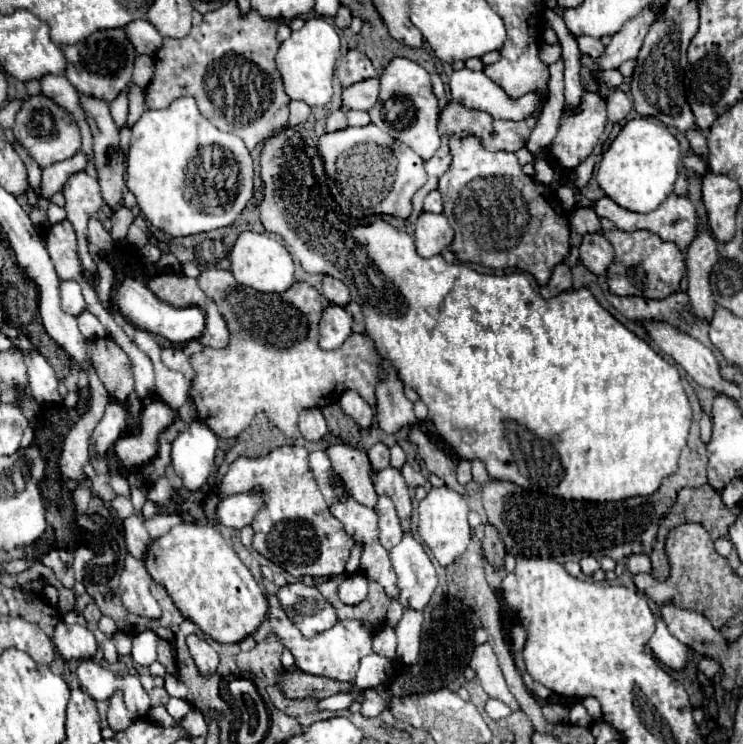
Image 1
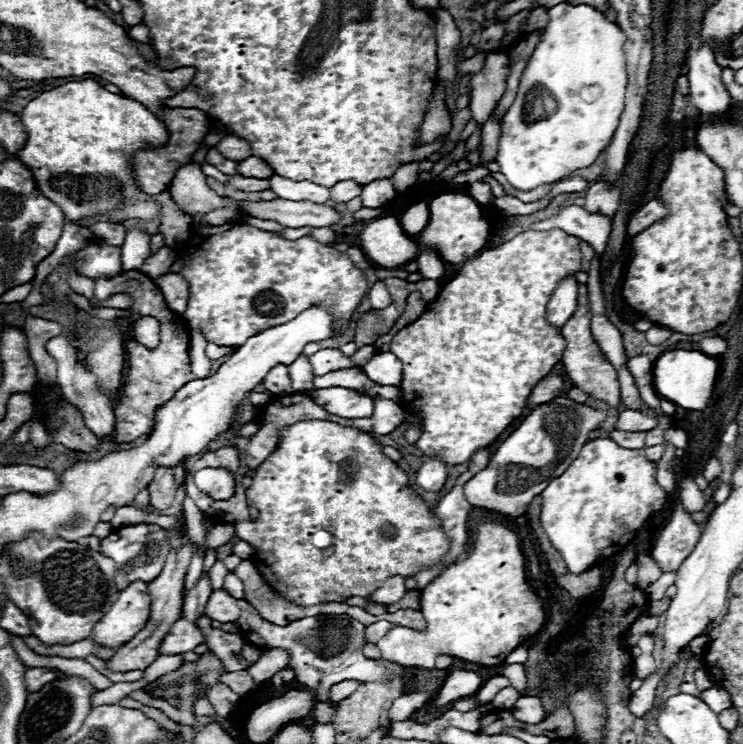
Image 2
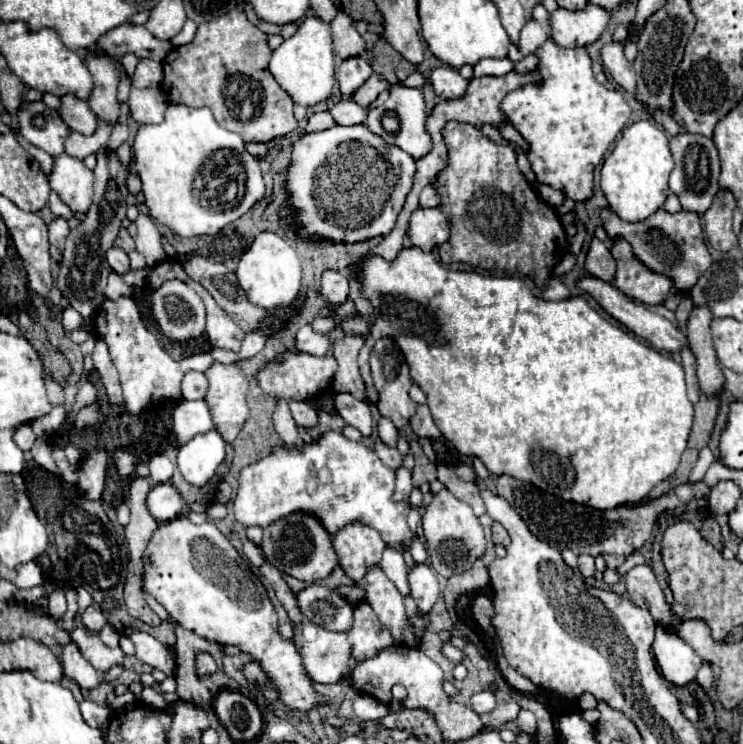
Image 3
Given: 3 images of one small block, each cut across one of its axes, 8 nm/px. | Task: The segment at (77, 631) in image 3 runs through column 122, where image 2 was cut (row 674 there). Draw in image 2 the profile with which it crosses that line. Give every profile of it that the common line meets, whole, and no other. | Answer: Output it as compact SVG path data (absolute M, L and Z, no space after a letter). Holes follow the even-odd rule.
M652 674L648 680L644 680L644 684L640 686L640 690L636 690L630 698L630 712L636 716L636 718L644 718L652 706L654 706L654 698L656 698L656 686L658 686L658 680L660 676L658 674Z

